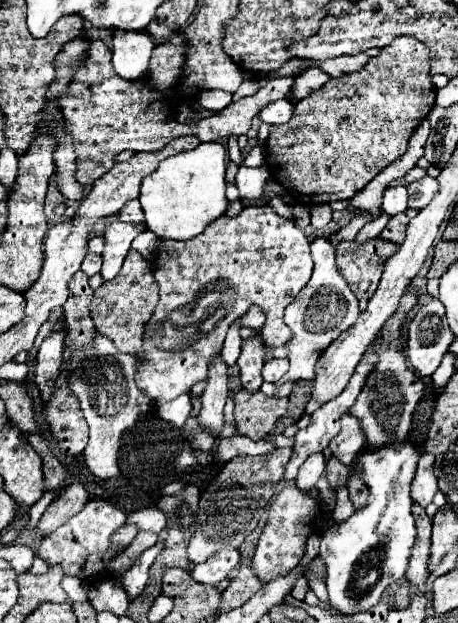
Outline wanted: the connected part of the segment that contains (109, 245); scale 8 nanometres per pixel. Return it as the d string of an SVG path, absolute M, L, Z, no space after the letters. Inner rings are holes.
M108 223L104 229L104 253L102 253L102 271L100 275L104 279L114 279L122 267L122 261L126 259L128 251L130 251L130 243L136 239L136 235L140 235L142 231L146 231L144 223L122 223L122 225L112 225Z

